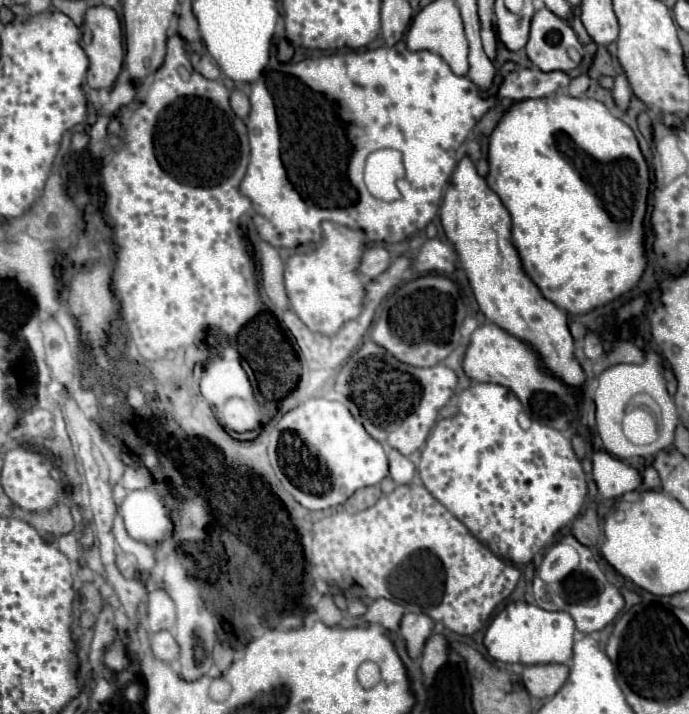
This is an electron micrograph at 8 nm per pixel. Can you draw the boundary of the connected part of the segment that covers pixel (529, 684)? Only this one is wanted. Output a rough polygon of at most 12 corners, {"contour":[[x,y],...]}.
{"contour":[[563,664],[525,666],[533,698],[549,698],[567,680]]}

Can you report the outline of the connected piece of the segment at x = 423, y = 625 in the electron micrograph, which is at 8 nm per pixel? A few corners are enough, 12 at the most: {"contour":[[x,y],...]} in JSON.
{"contour":[[405,614],[399,634],[415,660],[435,622],[427,614]]}

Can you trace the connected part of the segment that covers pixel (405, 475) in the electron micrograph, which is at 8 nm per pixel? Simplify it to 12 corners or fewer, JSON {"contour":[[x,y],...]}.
{"contour":[[397,450],[389,452],[389,474],[395,484],[415,478],[415,464]]}

